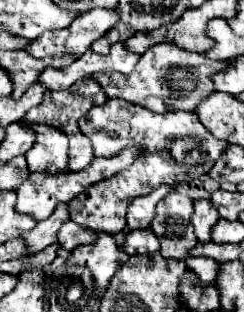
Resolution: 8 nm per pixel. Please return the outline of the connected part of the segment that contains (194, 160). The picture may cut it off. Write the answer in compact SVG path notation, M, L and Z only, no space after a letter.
M108 99L108 103L100 107L92 107L80 119L78 125L80 125L80 131L84 131L84 135L92 139L96 157L112 157L124 145L130 145L130 143L142 145L148 149L148 153L138 157L132 163L132 167L88 187L76 199L72 199L72 221L76 219L76 223L84 227L112 233L112 235L120 233L126 227L126 209L136 197L148 195L160 185L186 183L186 179L190 181L208 173L228 147L226 141L216 139L200 123L196 113L168 111L164 115L158 115L144 107L126 103L124 99Z

